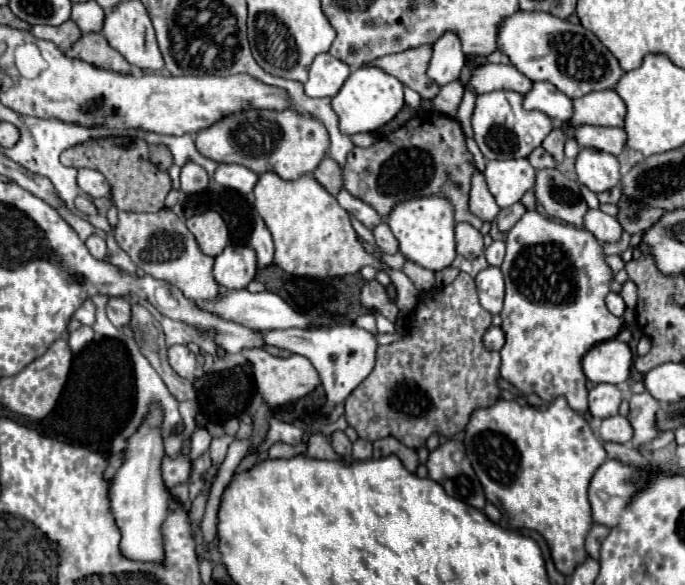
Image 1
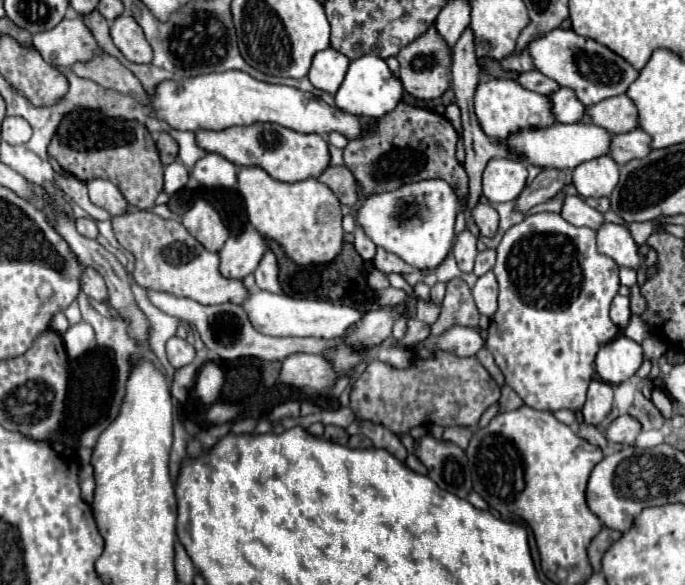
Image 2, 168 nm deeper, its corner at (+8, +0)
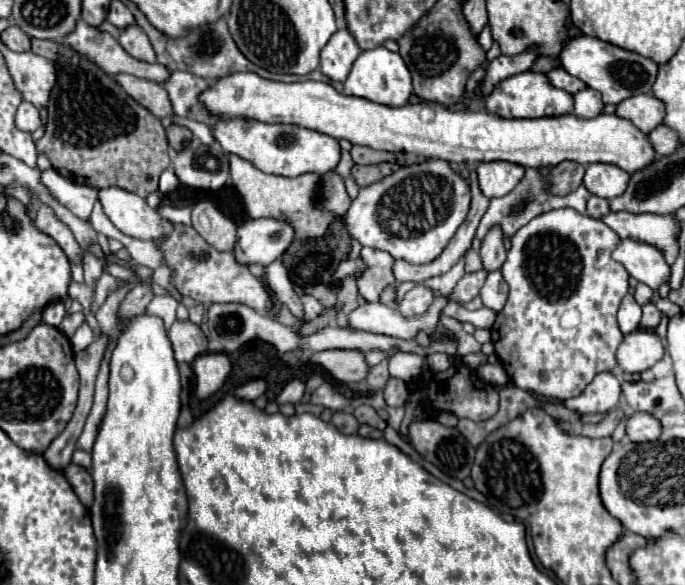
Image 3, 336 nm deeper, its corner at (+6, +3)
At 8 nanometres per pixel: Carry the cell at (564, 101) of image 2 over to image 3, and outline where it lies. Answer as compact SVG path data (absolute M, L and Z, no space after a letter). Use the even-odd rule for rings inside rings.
M585 88L573 94L573 114L577 118L593 118L597 114L601 114L601 96L597 96L597 92L593 92L593 88Z

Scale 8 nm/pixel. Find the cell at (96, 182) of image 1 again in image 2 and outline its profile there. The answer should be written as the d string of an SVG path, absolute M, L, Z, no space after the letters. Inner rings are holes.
M93 179L93 181L87 181L87 189L89 189L91 203L109 211L109 215L115 217L115 215L125 215L127 213L129 203L111 181Z

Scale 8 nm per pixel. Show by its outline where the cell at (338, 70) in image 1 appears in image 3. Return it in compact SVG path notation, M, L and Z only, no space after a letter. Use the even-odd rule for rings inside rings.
M341 28L331 36L331 40L321 50L319 70L333 82L345 82L359 52L361 50L357 48L353 36L349 36L349 32Z

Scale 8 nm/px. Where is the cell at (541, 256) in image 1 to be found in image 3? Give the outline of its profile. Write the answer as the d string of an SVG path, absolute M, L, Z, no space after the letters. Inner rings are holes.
M573 208L539 214L513 234L511 248L501 266L503 278L509 284L509 298L497 314L491 340L505 372L517 388L563 402L579 396L597 374L615 368L615 352L623 340L615 314L629 290L629 274L611 258L617 242L619 236L609 226Z

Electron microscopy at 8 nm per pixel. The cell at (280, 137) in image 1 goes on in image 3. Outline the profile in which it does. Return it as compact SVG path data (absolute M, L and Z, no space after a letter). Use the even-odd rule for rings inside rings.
M221 118L211 126L211 132L225 154L237 154L249 160L259 170L267 174L277 174L277 176L301 176L307 172L325 174L335 170L341 158L341 148L335 138L301 126L263 124L263 122L245 120L245 118L231 118L231 120Z

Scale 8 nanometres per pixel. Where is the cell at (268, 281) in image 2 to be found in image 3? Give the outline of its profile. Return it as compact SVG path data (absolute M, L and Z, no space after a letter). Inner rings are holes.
M275 260L273 264L265 266L265 282L267 282L269 292L273 294L273 298L277 302L287 306L297 318L303 318L303 304L301 304L299 296L295 294L293 284L289 282L287 270L281 264L281 260Z

